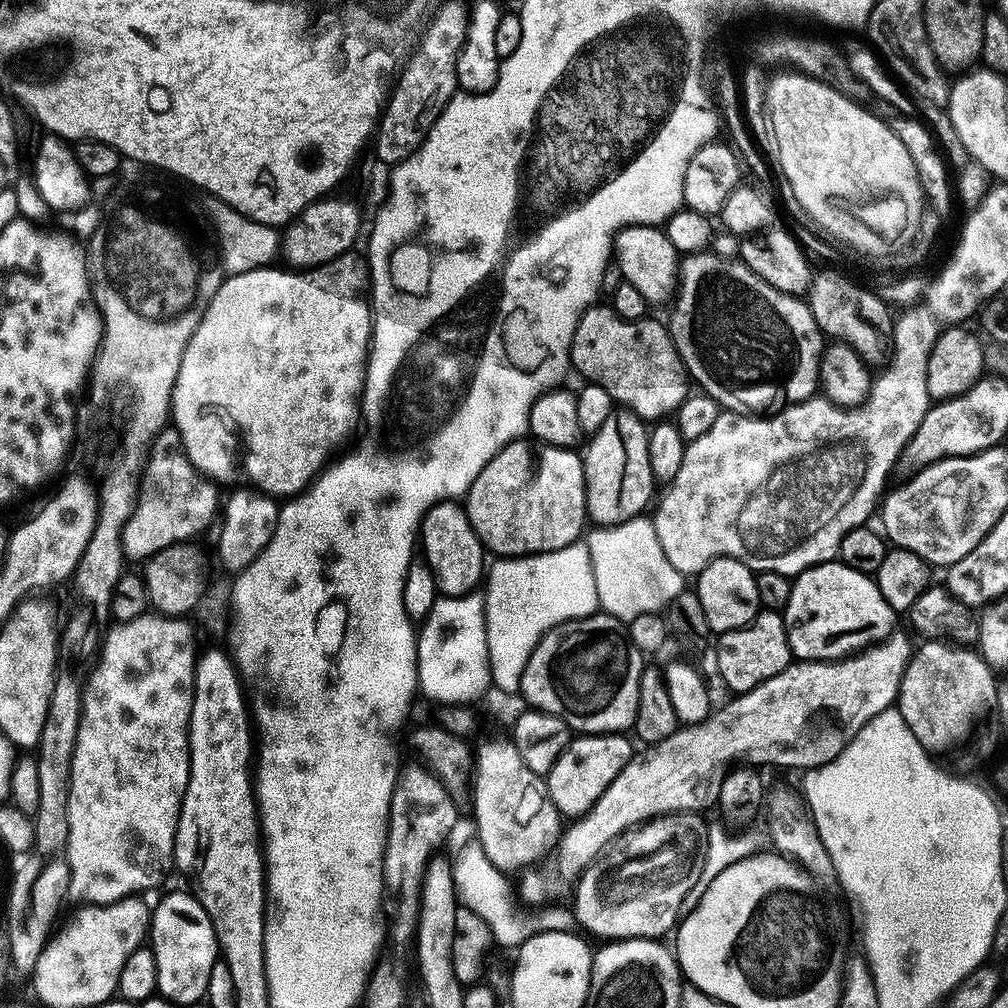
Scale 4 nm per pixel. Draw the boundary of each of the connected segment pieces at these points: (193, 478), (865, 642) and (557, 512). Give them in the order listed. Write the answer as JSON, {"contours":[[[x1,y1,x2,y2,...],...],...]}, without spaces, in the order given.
{"contours":[[[168,426,156,433,146,453,146,459,142,464,142,471,138,476,138,487,136,490,136,502,129,515,128,521,120,531,120,542,124,547,125,557,129,561,147,561,148,557,158,554,175,544,183,544,191,541,192,536,204,532,212,524,212,519,218,516,218,500,216,504,217,485,203,476,188,460,184,448,180,444,180,435,175,427]],[[839,562,813,564,795,577,790,602,786,602,782,615,786,638,797,661,843,660,888,639,898,620,898,613,882,598,872,576]],[[528,438,511,440,502,451,494,454,494,458,490,458,490,462,486,462,482,474,474,478,462,507,468,513,470,526,478,534,481,544,489,553,497,552,497,557,536,556,540,552,562,550,577,543,585,531,583,459,566,448,555,448]]]}

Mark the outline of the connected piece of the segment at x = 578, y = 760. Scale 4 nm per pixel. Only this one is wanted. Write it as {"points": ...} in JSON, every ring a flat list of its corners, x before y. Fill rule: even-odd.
{"points":[[580,734,569,739,564,753,554,762,546,777,548,793,561,817,579,818,587,814,602,798,606,786,618,778,634,755,633,741,624,734],[632,743,632,744,631,744],[572,816,572,817,568,817]]}

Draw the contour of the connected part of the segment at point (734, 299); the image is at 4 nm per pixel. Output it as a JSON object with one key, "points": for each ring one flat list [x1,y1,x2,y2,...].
{"points":[[705,250,683,257,675,304,670,331,680,361,689,377,700,383,699,391,714,398,721,409,741,414,764,414,771,409,768,408,771,404,773,409,779,410,817,395,820,355,824,353,826,337,801,297,770,286,770,282,758,278,758,274,741,264,739,259,727,260]]}

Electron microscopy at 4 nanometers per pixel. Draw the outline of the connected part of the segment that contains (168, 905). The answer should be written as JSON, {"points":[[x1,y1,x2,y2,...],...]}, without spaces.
{"points":[[191,891,172,892,150,912,150,947,158,966,157,993,173,1006,196,1004,208,994,210,970,218,959,214,926]]}

